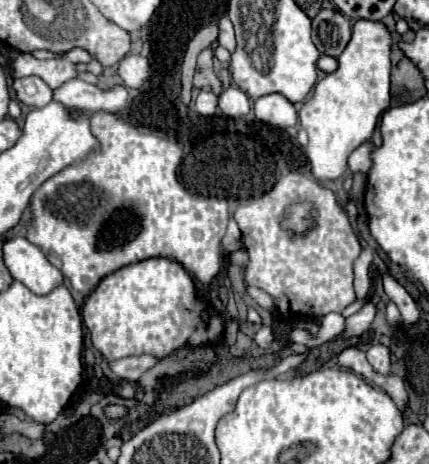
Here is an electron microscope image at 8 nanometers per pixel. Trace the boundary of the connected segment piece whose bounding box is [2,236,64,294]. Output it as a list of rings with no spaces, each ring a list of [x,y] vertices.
[[[22,236],[8,238],[2,244],[2,252],[12,278],[28,286],[34,294],[48,294],[54,286],[64,282],[62,272],[48,264],[44,252]]]

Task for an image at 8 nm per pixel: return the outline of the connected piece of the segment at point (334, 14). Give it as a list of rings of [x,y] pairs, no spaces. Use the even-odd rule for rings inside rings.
[[[322,8],[312,20],[312,42],[322,54],[338,58],[352,34],[350,20],[338,10]]]

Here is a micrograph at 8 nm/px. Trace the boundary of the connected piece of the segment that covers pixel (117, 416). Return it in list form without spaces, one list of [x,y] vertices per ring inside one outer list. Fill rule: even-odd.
[[[108,404],[108,406],[104,408],[104,414],[106,414],[106,418],[108,418],[110,422],[118,422],[118,420],[126,418],[128,412],[130,412],[130,408],[120,406],[120,404]]]

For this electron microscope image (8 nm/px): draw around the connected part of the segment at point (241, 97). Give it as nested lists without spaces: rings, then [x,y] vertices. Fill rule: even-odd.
[[[232,84],[230,88],[226,88],[220,94],[218,108],[222,110],[222,114],[226,114],[230,118],[238,118],[238,116],[244,116],[250,112],[250,100],[238,86]]]

